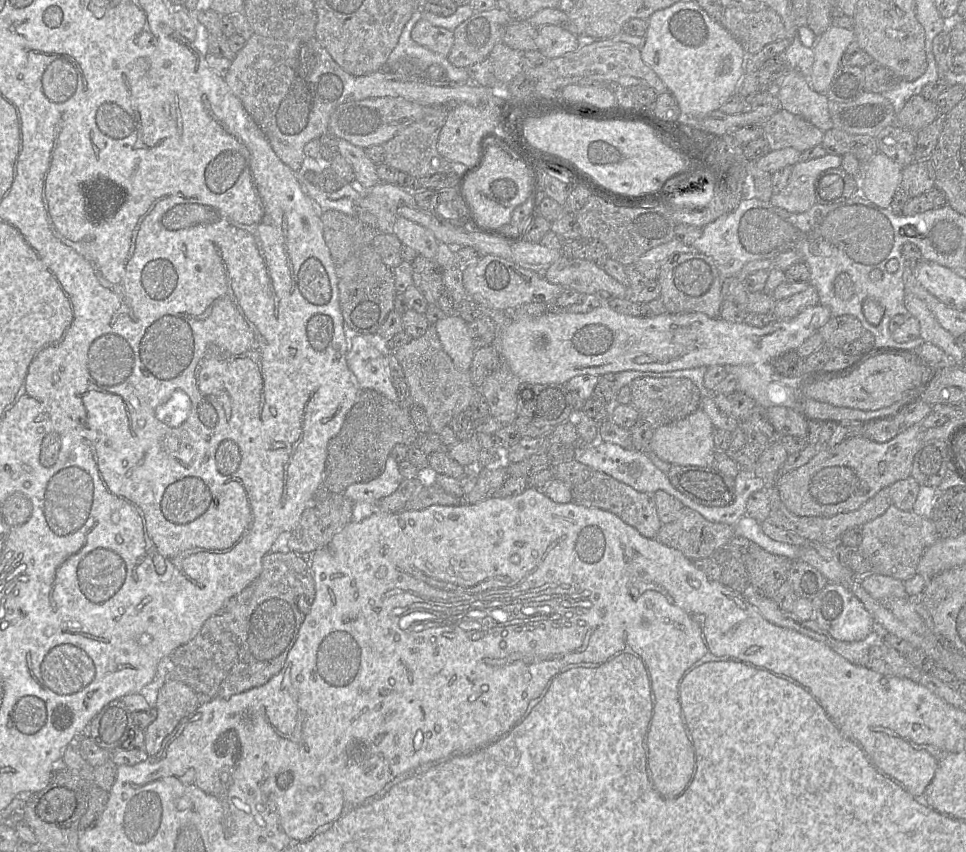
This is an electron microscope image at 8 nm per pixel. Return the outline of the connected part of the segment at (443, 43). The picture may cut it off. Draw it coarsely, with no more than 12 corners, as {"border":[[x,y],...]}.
{"border":[[423,18],[411,37],[419,45],[446,57],[453,31]]}

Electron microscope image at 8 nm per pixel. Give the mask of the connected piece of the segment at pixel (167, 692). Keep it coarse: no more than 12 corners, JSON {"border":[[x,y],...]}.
{"border":[[169,678],[145,730],[147,755],[197,707],[197,694]]}

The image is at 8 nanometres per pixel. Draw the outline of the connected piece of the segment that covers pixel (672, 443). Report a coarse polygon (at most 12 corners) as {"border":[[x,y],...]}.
{"border":[[708,415],[656,428],[650,451],[671,465],[711,467]]}

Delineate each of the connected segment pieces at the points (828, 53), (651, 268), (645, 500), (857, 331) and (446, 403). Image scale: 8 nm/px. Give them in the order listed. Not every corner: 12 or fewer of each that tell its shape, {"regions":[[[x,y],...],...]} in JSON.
{"regions":[[[832,25],[813,49],[809,78],[826,93],[853,30]],[[676,238],[648,250],[633,264],[648,280],[674,253],[698,253]],[[602,472],[572,501],[615,514],[648,539],[662,526],[654,493]],[[852,315],[831,317],[817,331],[826,346],[859,340],[861,322]],[[434,325],[392,351],[441,434],[478,395]]]}

